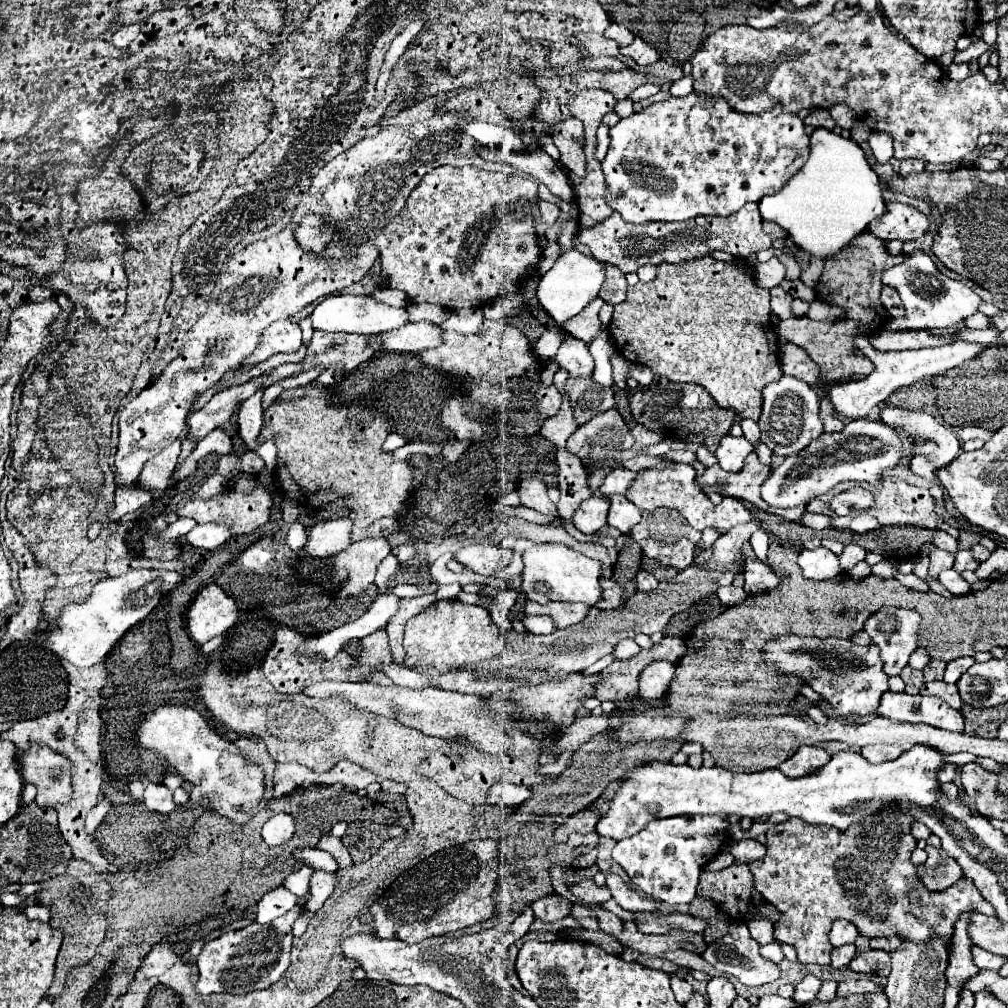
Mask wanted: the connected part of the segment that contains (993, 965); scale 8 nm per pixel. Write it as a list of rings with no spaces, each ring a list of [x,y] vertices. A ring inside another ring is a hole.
[[[972,945],[972,959],[978,969],[994,969],[994,971],[998,971],[1006,963],[1006,959],[1002,955],[992,955],[976,945]]]

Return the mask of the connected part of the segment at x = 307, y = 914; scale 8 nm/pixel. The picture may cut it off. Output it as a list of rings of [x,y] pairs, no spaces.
[[[304,911],[304,913],[294,921],[292,933],[294,933],[294,935],[302,935],[302,933],[306,931],[306,927],[308,927],[308,923],[310,923],[310,919],[312,919],[314,915],[316,915],[314,911]]]

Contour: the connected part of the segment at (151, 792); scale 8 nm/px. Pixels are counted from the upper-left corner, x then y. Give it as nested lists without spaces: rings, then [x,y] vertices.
[[[146,783],[144,805],[156,813],[162,813],[162,815],[170,815],[176,809],[172,791],[162,783]]]

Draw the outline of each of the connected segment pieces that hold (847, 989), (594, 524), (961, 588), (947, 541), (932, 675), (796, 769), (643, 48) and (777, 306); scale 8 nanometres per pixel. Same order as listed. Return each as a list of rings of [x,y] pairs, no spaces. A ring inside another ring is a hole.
[[[848,979],[848,981],[842,981],[838,985],[838,995],[840,997],[846,997],[846,995],[852,995],[852,993],[876,993],[876,991],[884,991],[882,985],[878,985],[876,981],[870,981],[870,979]]]
[[[594,495],[582,501],[582,505],[576,509],[572,523],[582,533],[594,535],[598,529],[606,525],[606,515],[608,515],[608,501],[604,501],[600,495]]]
[[[946,569],[938,575],[938,581],[952,593],[952,595],[968,595],[972,591],[972,585],[960,577],[954,569]]]
[[[936,531],[932,543],[934,543],[938,549],[948,551],[948,553],[956,553],[956,551],[958,551],[958,541],[956,541],[952,535],[944,533],[944,531]]]
[[[930,659],[930,663],[924,667],[924,681],[942,679],[944,669],[946,669],[946,661],[942,661],[942,659]]]
[[[798,747],[798,751],[780,763],[780,771],[786,777],[800,777],[808,771],[814,771],[814,767],[822,767],[828,761],[828,753],[822,747]]]
[[[636,37],[632,45],[622,47],[620,53],[626,55],[626,57],[632,57],[638,65],[652,65],[652,63],[656,63],[660,59],[658,51],[654,47],[650,47],[648,43],[644,43],[640,37]]]
[[[782,287],[770,289],[770,295],[772,295],[772,299],[770,299],[772,311],[774,311],[782,321],[792,319],[792,317],[794,317],[794,313],[792,313],[792,297],[790,297]]]

